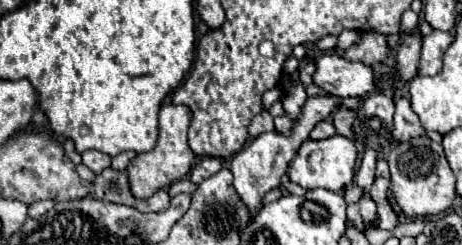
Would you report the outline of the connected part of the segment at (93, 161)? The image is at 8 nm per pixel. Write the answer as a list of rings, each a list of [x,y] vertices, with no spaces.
[[[89,150],[89,152],[83,152],[83,164],[85,164],[93,174],[101,174],[105,168],[109,168],[111,158],[105,156],[103,152]]]

